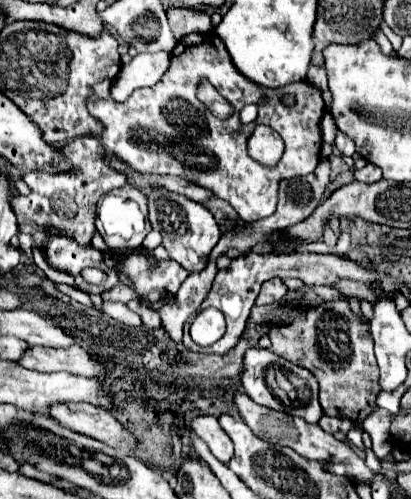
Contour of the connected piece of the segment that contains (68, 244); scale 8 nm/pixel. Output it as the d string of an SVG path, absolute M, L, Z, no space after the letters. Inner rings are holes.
M50 236L48 240L48 246L46 246L46 254L48 254L48 260L52 266L56 268L64 268L68 270L74 278L76 278L76 284L80 286L80 290L84 292L102 292L114 284L120 284L118 282L118 274L116 270L110 270L106 264L104 264L104 258L102 254L96 250L96 248L82 248L78 246L74 240L70 238L60 238L60 236ZM86 266L94 266L94 268L100 268L108 280L100 286L92 286L88 282L84 282L84 278L80 276L80 270L86 268Z

